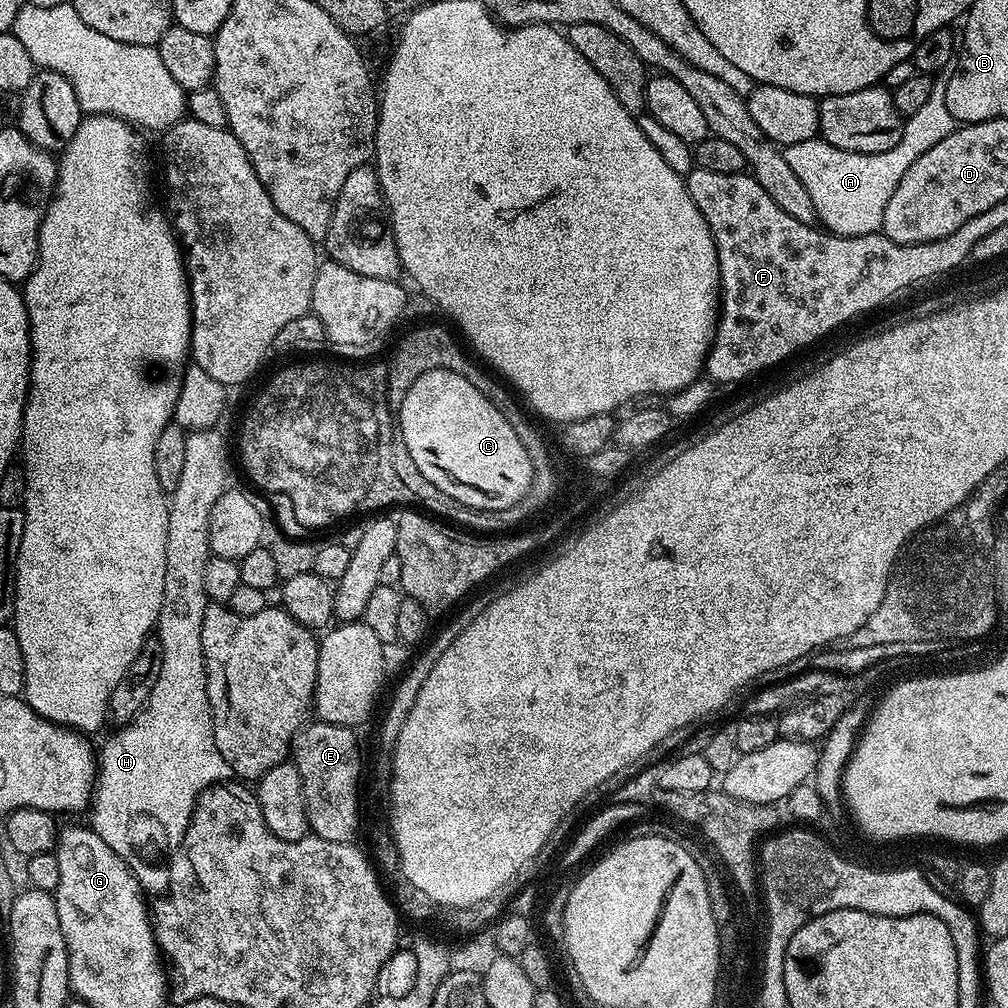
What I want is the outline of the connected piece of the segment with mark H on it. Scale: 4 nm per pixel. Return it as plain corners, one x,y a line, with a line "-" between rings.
219,427
188,432
186,438
186,459
182,478
170,494
168,505
168,537
166,538
166,590
162,598
162,610
158,621
158,639
162,646
162,670
158,670
158,682
150,690
150,698
144,709
132,723
116,730
116,733
98,748
98,771
96,786
92,789
93,832
114,850
114,854
128,858
134,852
132,823
139,816
153,816
164,827
164,836
172,846
180,843
190,826
190,818
196,809
200,793
215,784
233,779
232,767
222,758
218,742
214,742
214,726
210,698
206,690
206,666
202,654
202,618
210,603
206,594
206,562
210,559
212,547
208,537
210,510
214,502
222,498
229,487
228,444

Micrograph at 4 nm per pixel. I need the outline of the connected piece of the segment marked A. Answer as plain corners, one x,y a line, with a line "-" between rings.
940,74
933,79
930,98
926,98
922,110
905,119
898,146
890,146
890,150
878,154
862,154
838,150
838,146
830,146
817,138
787,145
783,154
786,162
790,162
790,170
794,170
802,186
806,186
817,221
838,236
865,236
881,231
886,202
890,202
890,194
898,190
902,174
906,174
906,170
910,170
910,166
914,166
930,146
938,146
938,142
957,127
958,122
950,114
948,105
948,76

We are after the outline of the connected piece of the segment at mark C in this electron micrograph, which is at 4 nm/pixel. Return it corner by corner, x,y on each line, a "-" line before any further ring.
449,368
426,370
413,382
410,390
406,390
402,405
404,412
401,422
406,450
410,450
414,466
418,466
439,490
444,490
466,506
487,512
506,510
532,491
534,469
531,454
526,446
522,446
518,434
514,434
514,426
510,426
504,415
462,374

